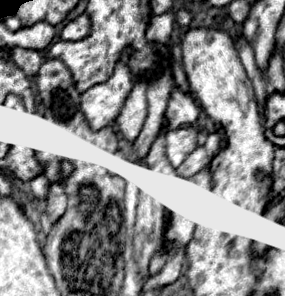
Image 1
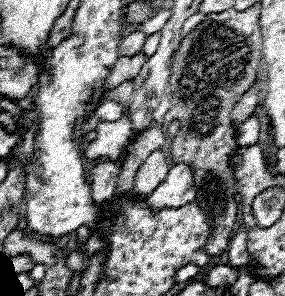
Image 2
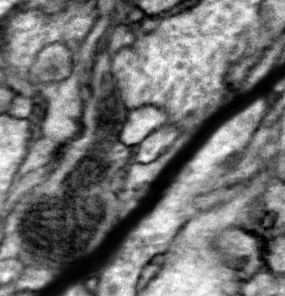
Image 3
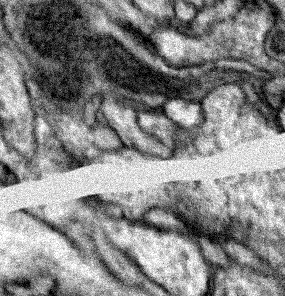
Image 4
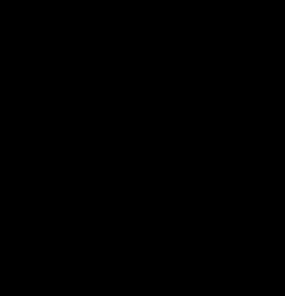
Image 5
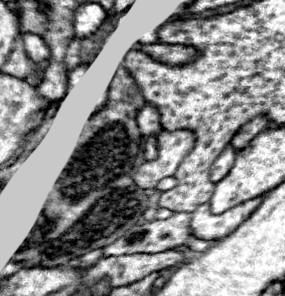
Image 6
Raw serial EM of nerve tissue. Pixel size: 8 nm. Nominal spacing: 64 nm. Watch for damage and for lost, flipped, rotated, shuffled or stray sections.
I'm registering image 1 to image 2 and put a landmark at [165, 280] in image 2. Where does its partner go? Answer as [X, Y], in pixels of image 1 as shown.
[90, 17]

